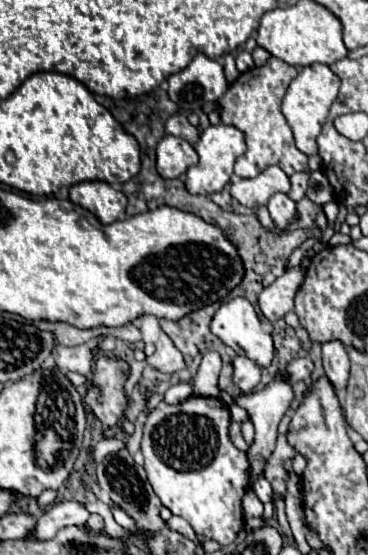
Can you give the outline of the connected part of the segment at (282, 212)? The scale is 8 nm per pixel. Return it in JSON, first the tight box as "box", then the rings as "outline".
{"box":[268,194,296,228],"outline":[[[274,194],[268,202],[268,210],[278,228],[286,228],[296,218],[296,204],[286,194]]]}

